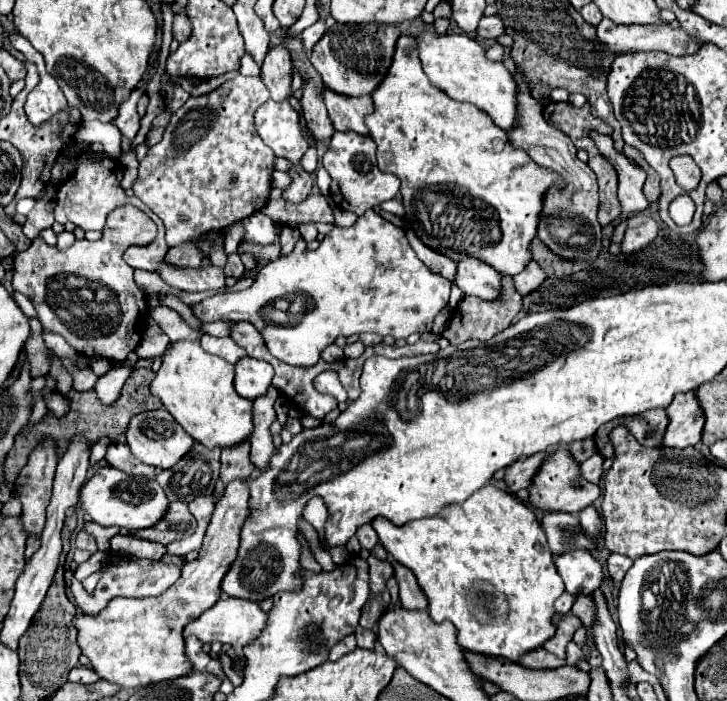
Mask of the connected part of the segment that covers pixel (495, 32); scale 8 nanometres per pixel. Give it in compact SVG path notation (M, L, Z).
M484 16L480 20L480 26L478 26L478 32L476 32L480 38L490 38L490 40L496 40L498 36L504 34L504 24L498 16Z

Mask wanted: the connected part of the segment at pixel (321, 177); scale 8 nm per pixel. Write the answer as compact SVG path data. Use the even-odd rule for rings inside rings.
M318 168L316 170L316 186L320 188L320 192L328 198L330 196L330 174L326 174L326 170L324 168Z

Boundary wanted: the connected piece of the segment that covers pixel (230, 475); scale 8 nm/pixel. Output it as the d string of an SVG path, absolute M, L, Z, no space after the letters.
M250 442L222 450L222 468L220 468L222 484L228 484L232 480L248 480L252 476L256 468L250 462L248 452L250 452Z

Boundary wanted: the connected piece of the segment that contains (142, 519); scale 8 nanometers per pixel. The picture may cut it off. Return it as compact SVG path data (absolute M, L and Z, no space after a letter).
M104 466L104 476L96 472L84 484L80 492L80 500L82 500L82 510L88 512L92 520L98 522L100 526L118 526L118 528L130 528L130 530L142 530L142 528L154 526L158 520L164 518L170 506L156 478L132 476L112 466Z

